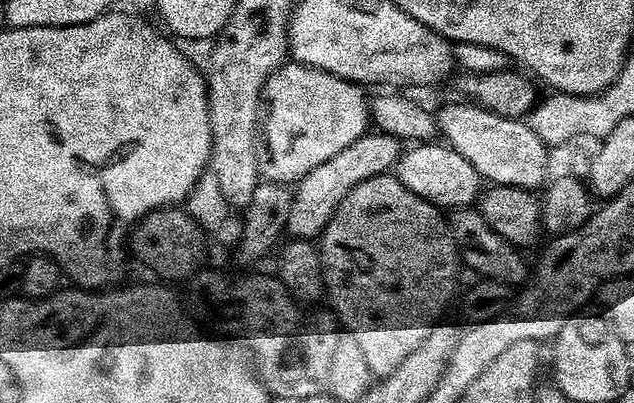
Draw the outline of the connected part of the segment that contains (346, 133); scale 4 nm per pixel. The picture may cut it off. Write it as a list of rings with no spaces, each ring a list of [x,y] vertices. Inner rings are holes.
[[[286,63],[281,69],[275,70],[266,80],[264,88],[264,121],[270,125],[279,125],[279,129],[265,130],[264,141],[270,144],[274,153],[282,157],[298,157],[302,149],[298,144],[310,145],[306,149],[307,166],[324,163],[324,159],[332,159],[336,151],[351,145],[355,139],[361,137],[368,129],[368,97],[365,97],[361,84],[345,81],[322,69],[314,69],[311,65],[301,63]]]

